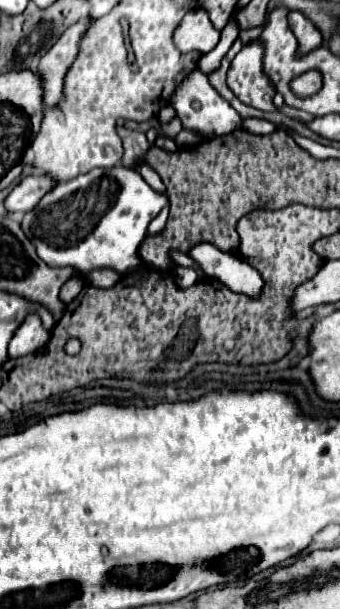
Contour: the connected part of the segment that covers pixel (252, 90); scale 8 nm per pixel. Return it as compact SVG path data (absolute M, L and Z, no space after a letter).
M261 39L243 45L229 67L229 89L247 105L277 111L271 101L275 87L263 71L263 53L265 45Z

